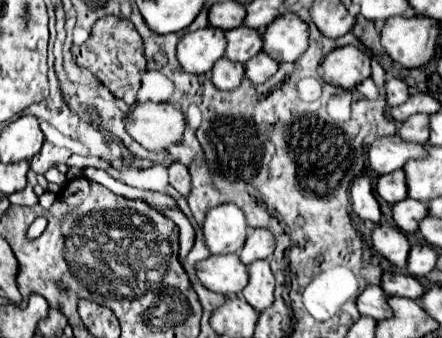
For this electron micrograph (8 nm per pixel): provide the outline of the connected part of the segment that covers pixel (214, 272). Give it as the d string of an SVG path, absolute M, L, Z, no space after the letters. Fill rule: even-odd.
M236 253L210 255L196 265L196 277L206 289L222 295L236 295L248 283L246 265L240 263Z

